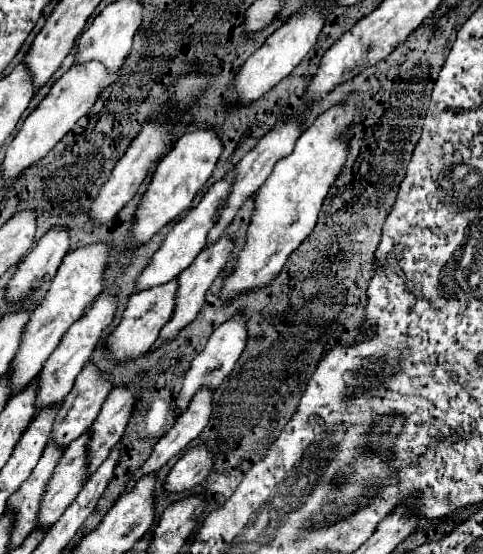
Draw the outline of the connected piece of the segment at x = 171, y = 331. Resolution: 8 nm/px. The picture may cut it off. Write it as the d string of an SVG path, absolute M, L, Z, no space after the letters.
M221 238L221 240L217 240L213 246L209 246L207 250L203 250L203 252L195 258L195 262L193 262L187 270L183 270L183 272L179 274L179 288L177 288L177 294L175 294L175 312L173 312L171 320L161 328L161 334L159 334L159 338L155 340L151 352L157 350L157 348L161 348L161 346L165 346L165 344L171 342L171 340L175 340L175 336L177 336L185 326L189 326L189 324L197 318L197 314L199 314L199 310L201 310L201 306L203 306L203 302L205 302L205 292L209 290L211 282L213 282L213 280L221 274L221 270L225 268L231 250L233 250L233 242L231 242L229 238Z

